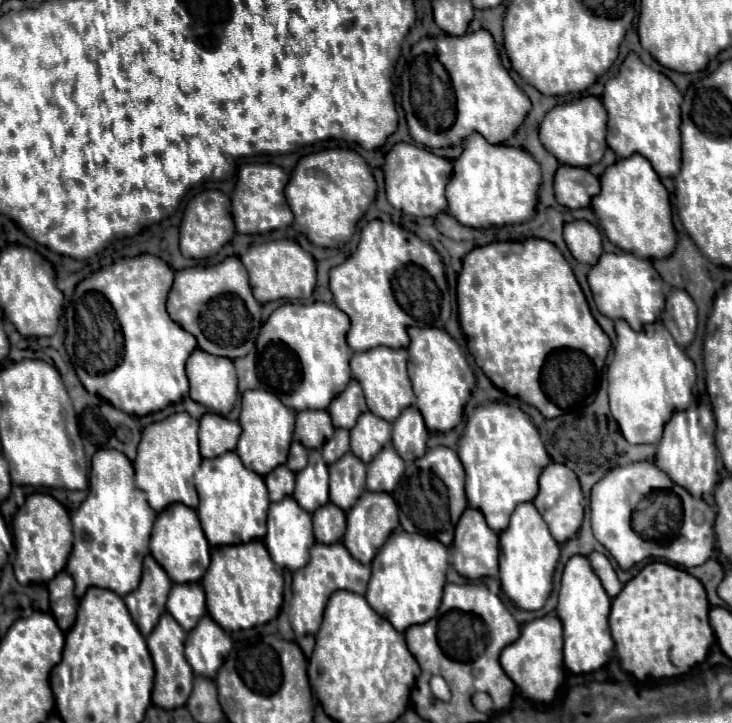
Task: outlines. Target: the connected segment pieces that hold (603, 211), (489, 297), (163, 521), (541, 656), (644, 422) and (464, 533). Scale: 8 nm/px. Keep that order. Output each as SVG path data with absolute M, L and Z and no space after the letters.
M641 156L617 160L601 176L601 192L591 202L595 216L607 238L625 252L635 252L639 258L661 260L667 258L677 244L677 234L671 220L669 192L661 184L653 166Z
M539 238L523 242L493 242L471 250L463 264L465 268L459 274L457 284L459 322L467 338L467 348L485 376L505 390L505 394L535 406L545 418L557 418L561 416L561 410L581 410L591 404L599 390L599 374L603 372L611 340L591 316L585 294L555 244Z
M171 504L159 512L151 534L151 556L159 560L159 566L171 576L173 582L199 582L203 572L209 568L209 554L211 548L199 528L199 518L193 508L187 508L185 504Z
M547 614L527 622L515 644L509 644L501 654L505 674L517 684L521 694L533 702L553 702L563 676L563 626L555 614Z
M617 320L615 324L617 332L617 344L615 344L615 356L609 364L609 402L611 402L611 414L617 420L625 440L629 444L657 444L661 440L663 428L667 420L677 410L685 410L691 402L691 390L695 384L695 364L689 360L685 350L675 344L673 336L667 332L667 328L656 321L648 324L641 332L633 332L625 320Z
M467 508L455 528L455 540L451 546L451 558L455 570L477 580L483 576L497 576L499 538L493 532L479 510Z

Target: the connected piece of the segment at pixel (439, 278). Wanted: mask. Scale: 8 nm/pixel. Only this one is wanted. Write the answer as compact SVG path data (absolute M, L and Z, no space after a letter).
M371 220L361 230L357 252L351 258L347 258L341 266L331 270L331 292L335 306L351 318L347 344L353 352L365 352L375 346L407 348L407 344L410 343L407 328L413 326L413 318L409 314L403 314L391 290L391 278L395 270L403 264L417 264L425 268L439 288L447 288L443 260L433 250L433 246L423 242L413 232L407 232L397 224L381 220Z

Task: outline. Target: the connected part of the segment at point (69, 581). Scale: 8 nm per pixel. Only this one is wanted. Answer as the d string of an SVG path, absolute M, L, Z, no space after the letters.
M63 570L47 584L47 588L51 594L51 614L55 616L59 628L67 632L75 622L77 604L79 604L73 592L73 578Z

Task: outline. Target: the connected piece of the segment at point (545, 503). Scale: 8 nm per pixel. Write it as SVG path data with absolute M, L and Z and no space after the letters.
M551 462L541 472L541 476L539 476L539 494L533 500L533 504L539 510L539 514L543 516L543 520L547 522L551 536L559 544L567 542L569 538L573 538L579 532L581 522L583 522L583 492L581 492L581 484L579 484L575 472L569 470L567 466Z

